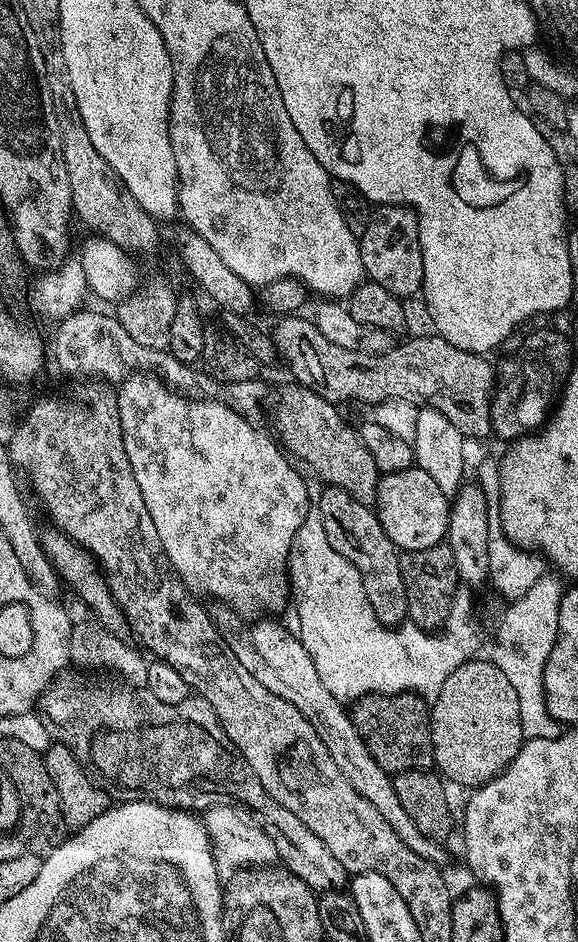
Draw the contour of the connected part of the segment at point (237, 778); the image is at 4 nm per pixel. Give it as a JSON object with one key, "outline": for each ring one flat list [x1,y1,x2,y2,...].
{"outline":[[49,684,38,701,39,711,49,725,53,720,60,720,60,704,64,704,64,696,68,696,68,704,72,704,72,696,76,696,76,704,80,704,80,724,72,724,68,732,58,734,59,739,68,736,62,743,72,751,72,755,85,769,91,770,101,781,109,780,114,787,129,792,129,797,145,796,155,803,163,804,165,808,180,810,191,809,192,796,199,792,205,792,208,796,225,796,228,799,225,801,235,802,251,813,258,828,264,831,265,838,272,843,273,850,280,855,279,863,302,882,306,882,308,888,330,892,343,889,349,883,349,869,344,868,342,862,338,862,338,858,330,854,330,850,326,850,326,842,322,842,318,834,306,830,306,826,302,826,302,821,295,814,290,814,286,806,278,806,278,802,274,802,274,798,266,794,254,770,250,770,246,758,242,758,240,751,232,745,228,735,220,727,214,710,206,701,189,698,177,704,167,704,158,702,154,694,128,692,128,696,108,696,108,700,100,700,100,704,88,704,88,696,84,696,80,688,72,688,72,684,60,684,60,688,54,688]]}

